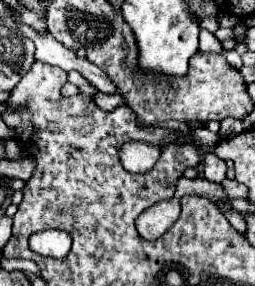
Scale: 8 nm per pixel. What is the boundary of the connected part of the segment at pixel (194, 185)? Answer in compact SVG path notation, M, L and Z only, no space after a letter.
M197 177L197 179L177 179L177 191L175 191L177 197L183 197L183 195L199 195L199 197L207 197L209 201L217 203L221 199L227 199L227 195L223 193L221 185L213 183L213 181L207 181L203 177Z

